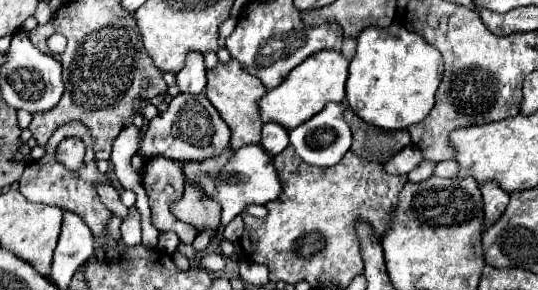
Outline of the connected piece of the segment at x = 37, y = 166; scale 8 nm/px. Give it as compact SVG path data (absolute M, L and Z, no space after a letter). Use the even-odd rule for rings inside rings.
M55 152L45 154L41 160L31 162L29 166L25 166L25 172L19 180L19 192L29 200L29 202L43 202L43 204L55 204L61 206L67 212L73 212L77 216L81 216L81 220L91 228L93 236L101 236L105 234L105 228L111 220L111 212L103 206L99 194L97 194L97 184L113 184L113 178L109 174L103 174L97 170L95 162L85 162L85 168L81 170L67 170L65 166L61 166L55 160Z

